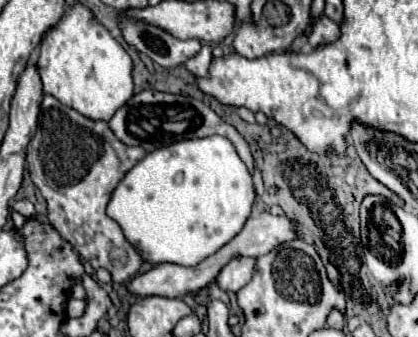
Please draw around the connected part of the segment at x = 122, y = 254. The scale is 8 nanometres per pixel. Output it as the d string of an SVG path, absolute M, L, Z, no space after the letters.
M45 95L37 133L27 147L27 165L35 187L39 187L47 201L49 223L93 269L105 267L115 283L123 283L141 269L143 257L125 239L121 227L105 213L115 187L127 173L111 141L113 133L107 123L95 123L75 109L65 107L55 97Z

